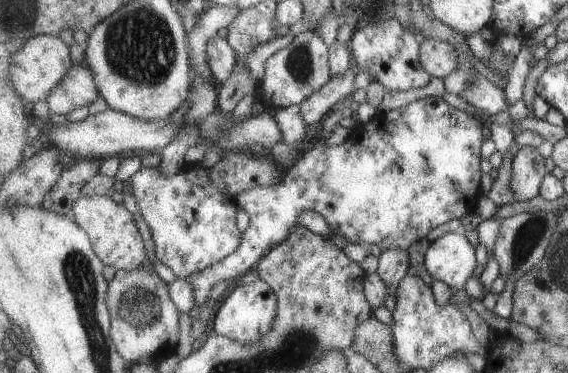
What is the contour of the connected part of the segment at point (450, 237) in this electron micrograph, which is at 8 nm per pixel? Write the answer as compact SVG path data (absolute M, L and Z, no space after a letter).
M445 233L430 243L424 264L434 280L460 290L477 270L477 246L474 247L464 235Z

